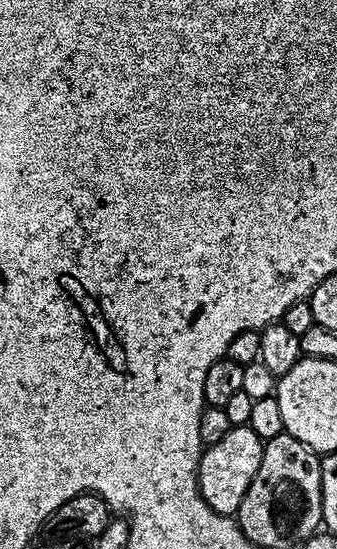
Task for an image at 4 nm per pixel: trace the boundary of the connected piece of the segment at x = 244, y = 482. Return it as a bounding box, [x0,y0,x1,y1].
[198,425,263,514]

